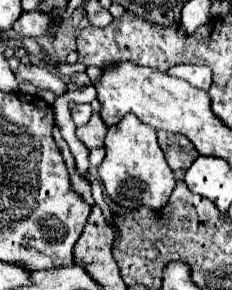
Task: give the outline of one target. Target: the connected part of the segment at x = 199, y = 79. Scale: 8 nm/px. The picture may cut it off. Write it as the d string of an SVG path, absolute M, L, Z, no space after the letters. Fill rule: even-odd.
M181 64L181 66L169 68L167 74L169 76L175 76L175 78L183 78L193 88L199 88L199 90L209 90L209 86L211 86L211 68L207 68L207 66Z

